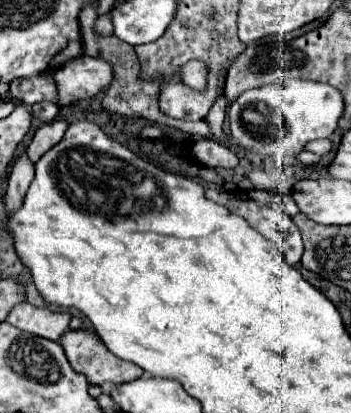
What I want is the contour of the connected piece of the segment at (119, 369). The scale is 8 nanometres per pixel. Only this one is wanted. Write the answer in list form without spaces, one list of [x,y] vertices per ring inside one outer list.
[[[65,331],[59,343],[63,345],[71,367],[77,373],[83,373],[89,385],[119,385],[139,379],[143,375],[143,369],[139,365],[127,365],[123,359],[115,357],[91,331]]]

